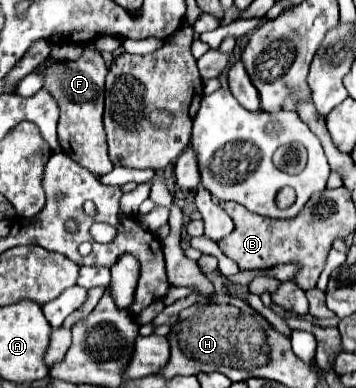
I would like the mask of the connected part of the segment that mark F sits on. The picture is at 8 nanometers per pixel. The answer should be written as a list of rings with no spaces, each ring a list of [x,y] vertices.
[[[88,50],[78,62],[68,64],[52,64],[44,72],[44,88],[50,94],[56,94],[60,104],[60,122],[58,122],[58,142],[62,150],[74,158],[80,166],[90,170],[92,174],[106,174],[112,170],[112,162],[106,152],[106,134],[102,126],[102,110],[104,110],[104,78],[108,68],[98,50]]]

